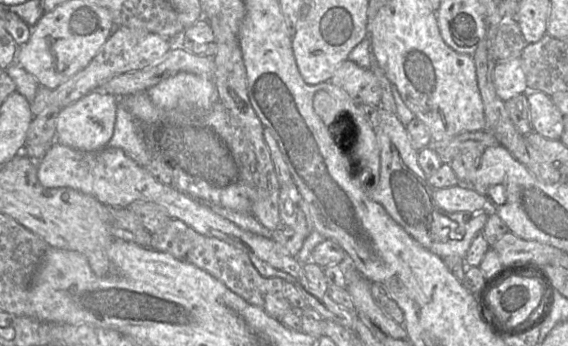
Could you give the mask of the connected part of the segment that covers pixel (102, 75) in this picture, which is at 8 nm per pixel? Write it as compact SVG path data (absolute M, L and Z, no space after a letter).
M119 26L110 34L95 57L81 71L56 88L39 87L31 103L32 116L41 112L58 113L90 92L100 89L107 81L120 74L142 70L161 60L170 51L170 41L144 30Z

